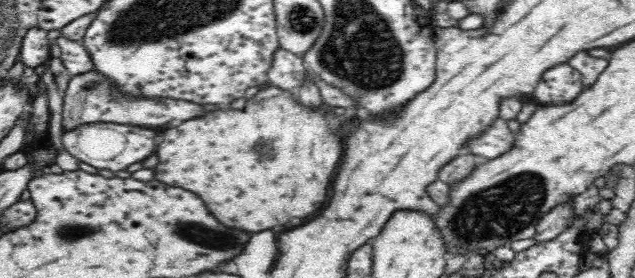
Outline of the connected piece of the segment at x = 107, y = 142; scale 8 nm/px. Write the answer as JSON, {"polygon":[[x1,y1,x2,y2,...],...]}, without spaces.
{"polygon":[[97,122,83,124,71,132,63,132,62,141,65,148,80,162,90,164,98,170,112,170,116,173,127,170,131,164,153,154,155,152,155,142,153,142,155,134,159,134,159,130,153,132,147,126]]}

